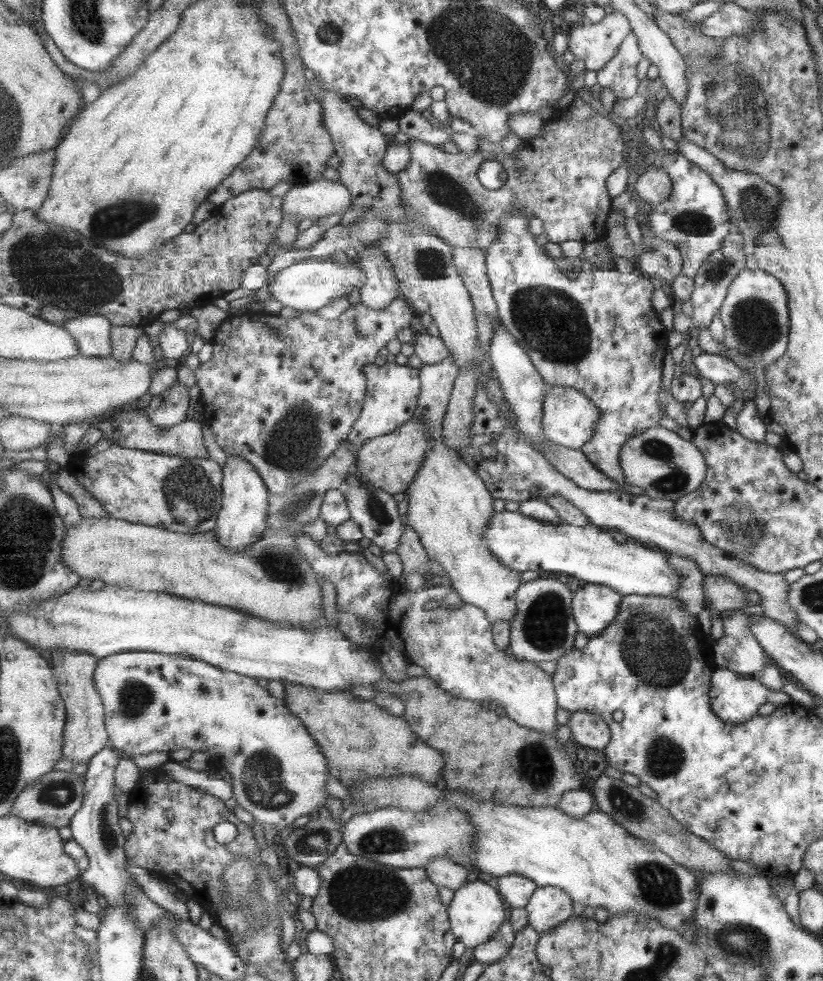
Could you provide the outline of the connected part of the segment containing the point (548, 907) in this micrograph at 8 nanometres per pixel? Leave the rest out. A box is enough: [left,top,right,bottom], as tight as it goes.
[525,887,573,934]

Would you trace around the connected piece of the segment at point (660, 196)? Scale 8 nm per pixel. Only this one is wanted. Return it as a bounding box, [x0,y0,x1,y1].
[634,169,673,207]

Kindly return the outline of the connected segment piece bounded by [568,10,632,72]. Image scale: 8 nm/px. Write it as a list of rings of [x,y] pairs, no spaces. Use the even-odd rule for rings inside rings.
[[[619,11],[601,22],[573,28],[568,32],[568,50],[584,60],[588,70],[599,72],[616,54],[620,44],[632,33],[630,20]]]

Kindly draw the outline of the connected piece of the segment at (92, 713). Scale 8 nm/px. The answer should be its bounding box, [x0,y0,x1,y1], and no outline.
[47,649,110,766]

